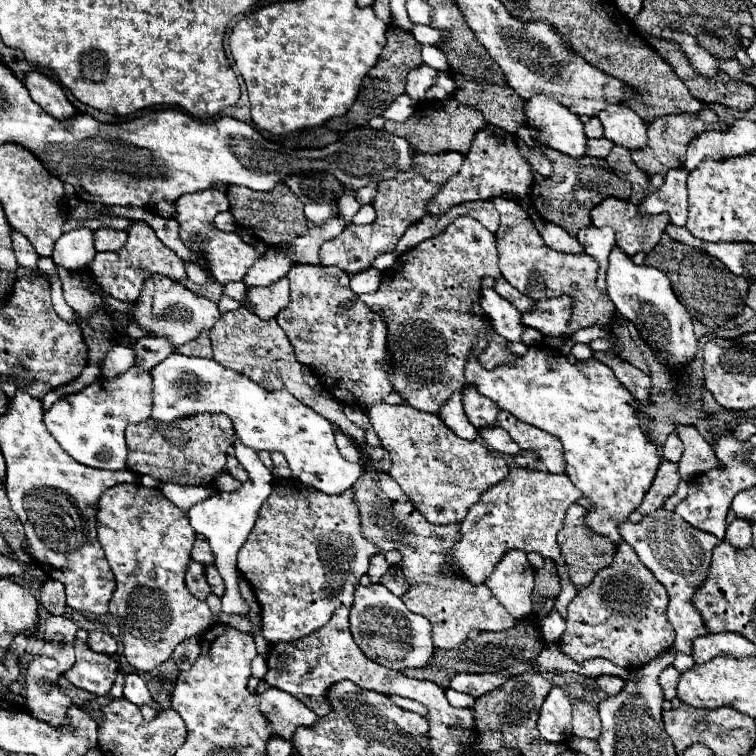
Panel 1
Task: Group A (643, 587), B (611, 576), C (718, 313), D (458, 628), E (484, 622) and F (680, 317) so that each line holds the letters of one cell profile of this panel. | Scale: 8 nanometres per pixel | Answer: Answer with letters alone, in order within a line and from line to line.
A B
C
D E
F

